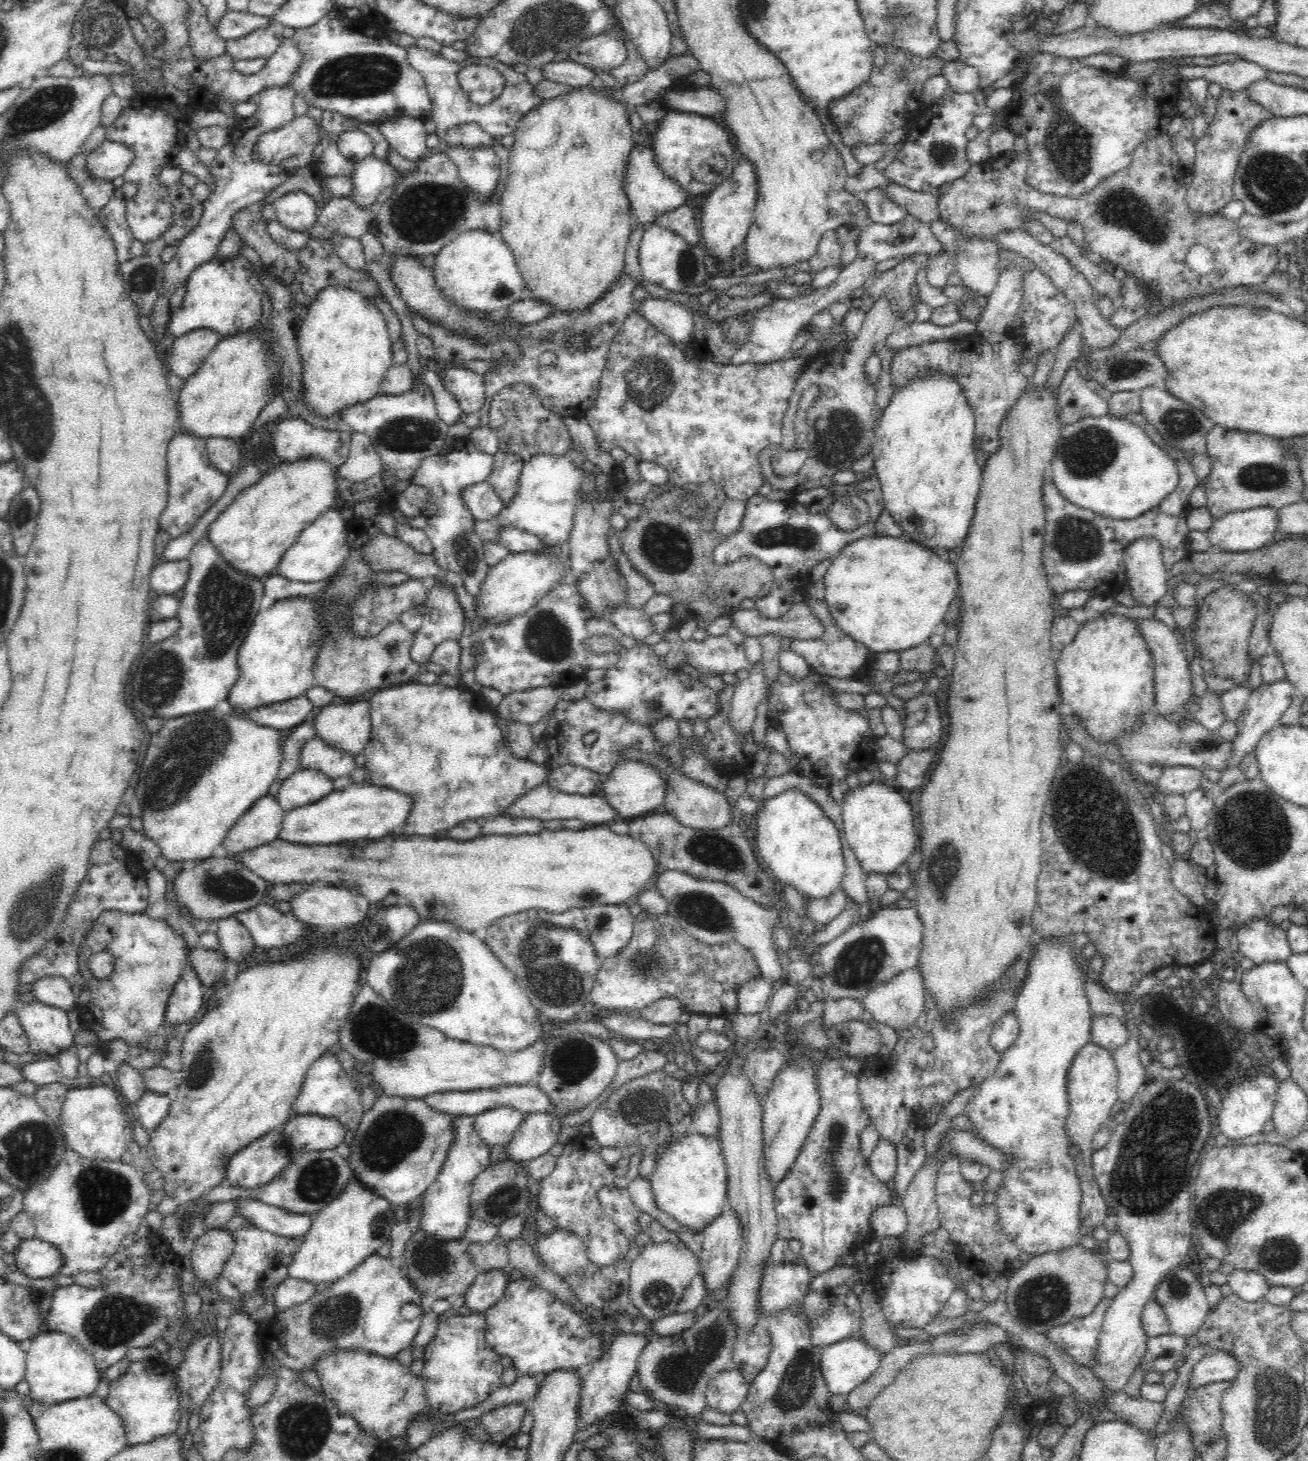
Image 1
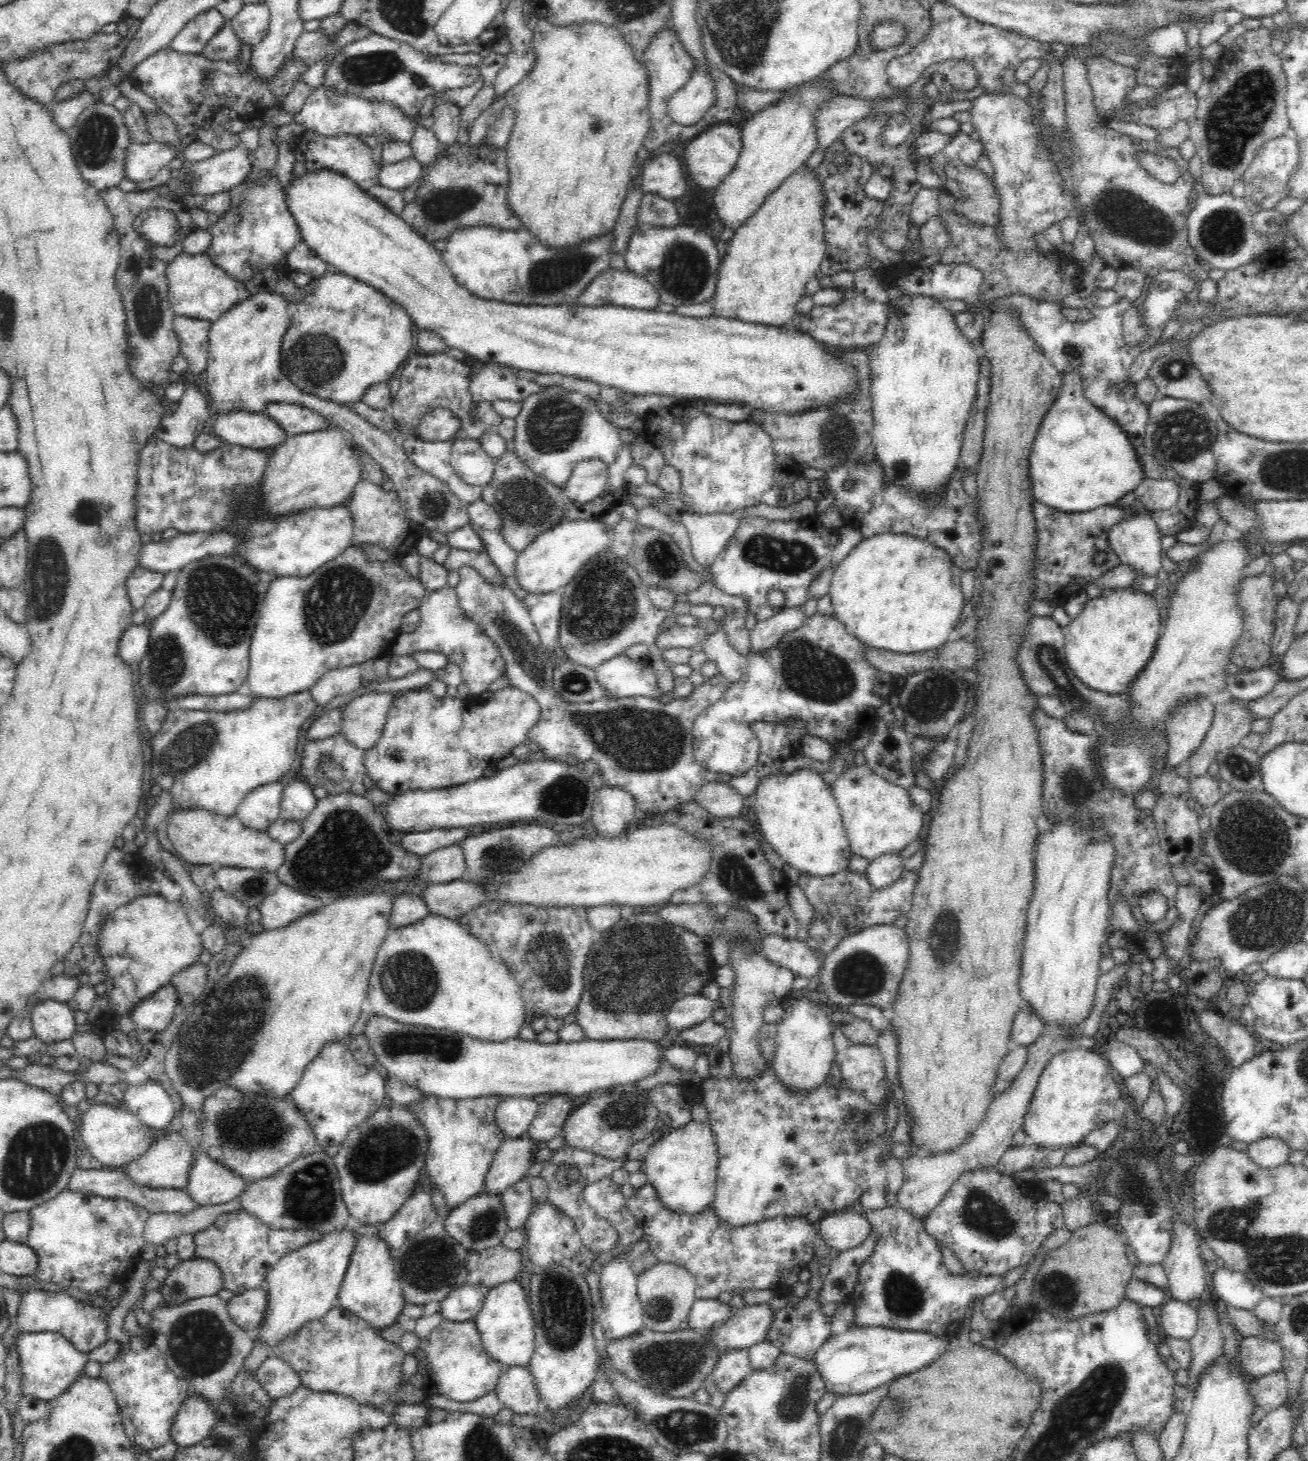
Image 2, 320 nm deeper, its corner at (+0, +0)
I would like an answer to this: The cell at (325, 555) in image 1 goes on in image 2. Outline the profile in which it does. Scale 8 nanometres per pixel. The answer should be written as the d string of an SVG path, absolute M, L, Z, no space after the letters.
M154 436L142 446L138 458L137 486L135 495L135 524L138 533L151 535L174 528L182 534L210 534L214 530L233 532L239 543L234 556L255 566L262 572L276 576L308 576L318 566L342 554L352 545L353 519L346 504L326 509L300 510L288 517L270 517L262 509L262 478L268 466L268 456L263 449L251 449L222 443L214 450L202 452L193 446L178 448Z

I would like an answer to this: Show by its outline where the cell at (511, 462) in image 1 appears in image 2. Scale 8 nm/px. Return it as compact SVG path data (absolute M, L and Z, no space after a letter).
M508 450L496 460L492 480L482 487L481 500L497 510L501 521L501 536L512 550L519 553L530 546L540 534L548 532L564 520L564 513L568 509L578 508L600 496L607 478L607 465L604 462L584 459L574 466L568 483L563 488L558 488L534 473L513 450Z

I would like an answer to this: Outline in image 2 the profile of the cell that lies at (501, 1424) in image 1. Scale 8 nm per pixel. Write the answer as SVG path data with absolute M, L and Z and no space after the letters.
M527 1366L506 1367L495 1391L503 1406L516 1414L532 1415L542 1407L534 1377Z

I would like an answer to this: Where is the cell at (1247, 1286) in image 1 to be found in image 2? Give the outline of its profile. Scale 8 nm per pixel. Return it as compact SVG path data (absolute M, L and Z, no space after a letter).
M1222 1267L1213 1272L1210 1277L1210 1293L1220 1304L1229 1304L1232 1307L1243 1308L1252 1311L1253 1308L1265 1297L1261 1287L1254 1283L1240 1271L1233 1271Z

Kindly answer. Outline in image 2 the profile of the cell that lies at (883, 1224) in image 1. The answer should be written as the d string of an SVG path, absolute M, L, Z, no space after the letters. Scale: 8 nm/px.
M855 1208L837 1211L816 1223L817 1234L832 1255L860 1246L871 1233L870 1228L868 1220Z

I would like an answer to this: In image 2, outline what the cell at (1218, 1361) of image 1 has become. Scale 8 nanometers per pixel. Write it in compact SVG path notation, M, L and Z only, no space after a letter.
M1244 1336L1239 1354L1241 1372L1255 1377L1278 1371L1284 1360L1282 1345L1268 1336Z

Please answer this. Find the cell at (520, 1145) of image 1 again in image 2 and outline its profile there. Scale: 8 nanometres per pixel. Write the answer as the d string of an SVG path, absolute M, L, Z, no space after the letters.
M526 1135L506 1137L486 1173L482 1193L501 1195L516 1184L535 1162L538 1151L536 1143Z

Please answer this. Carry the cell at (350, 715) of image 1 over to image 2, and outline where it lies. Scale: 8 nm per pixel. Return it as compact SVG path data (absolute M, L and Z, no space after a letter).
M370 690L351 700L342 711L342 735L362 750L378 744L388 711L398 692Z

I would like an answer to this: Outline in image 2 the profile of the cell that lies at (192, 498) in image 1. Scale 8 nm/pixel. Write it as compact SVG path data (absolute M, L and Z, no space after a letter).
M189 376L184 380L184 392L177 403L178 408L160 420L153 436L178 448L192 447L195 436L202 433L213 412L209 398Z

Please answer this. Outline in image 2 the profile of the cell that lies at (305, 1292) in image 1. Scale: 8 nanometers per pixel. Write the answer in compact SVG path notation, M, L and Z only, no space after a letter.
M262 1287L234 1295L226 1301L228 1316L240 1329L253 1332L266 1312L268 1293Z

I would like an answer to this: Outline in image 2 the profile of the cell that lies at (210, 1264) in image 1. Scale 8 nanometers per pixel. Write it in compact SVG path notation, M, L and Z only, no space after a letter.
M188 1259L180 1261L174 1268L168 1270L163 1284L158 1288L162 1302L166 1306L180 1306L193 1298L216 1295L222 1289L222 1271L210 1259Z

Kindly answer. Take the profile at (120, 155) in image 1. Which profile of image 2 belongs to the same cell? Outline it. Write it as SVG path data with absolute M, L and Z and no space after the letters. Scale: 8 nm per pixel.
M150 140L146 144L130 143L126 153L126 178L144 182L154 178L161 168L168 167L177 158L177 150L169 144Z

